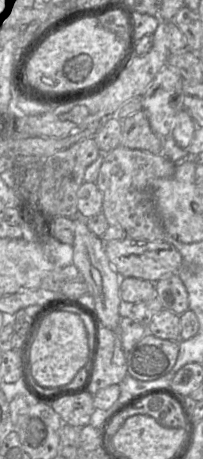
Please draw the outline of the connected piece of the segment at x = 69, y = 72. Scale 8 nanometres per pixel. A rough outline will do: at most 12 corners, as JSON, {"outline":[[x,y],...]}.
{"outline":[[84,17],[36,49],[24,80],[47,93],[88,86],[125,46]]}

